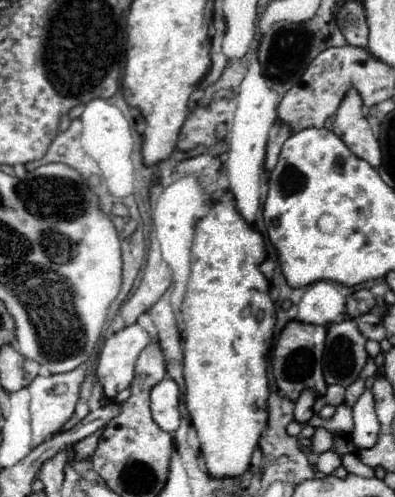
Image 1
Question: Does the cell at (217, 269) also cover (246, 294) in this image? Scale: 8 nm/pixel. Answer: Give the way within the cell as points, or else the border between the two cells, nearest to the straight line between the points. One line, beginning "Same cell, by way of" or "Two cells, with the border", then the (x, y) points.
Same cell, by way of (227, 285)

